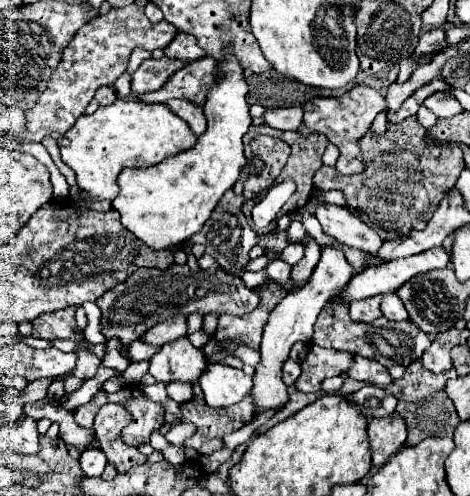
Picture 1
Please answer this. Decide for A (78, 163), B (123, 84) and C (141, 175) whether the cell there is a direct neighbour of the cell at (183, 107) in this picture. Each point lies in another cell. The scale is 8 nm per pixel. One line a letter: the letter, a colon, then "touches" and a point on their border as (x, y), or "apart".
A: touches (182, 118)
B: apart
C: touches (206, 121)

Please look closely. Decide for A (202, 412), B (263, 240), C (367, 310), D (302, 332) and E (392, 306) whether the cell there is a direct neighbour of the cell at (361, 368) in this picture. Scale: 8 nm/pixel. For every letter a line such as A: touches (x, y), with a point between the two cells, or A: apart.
A: apart
B: apart
C: apart
D: apart
E: apart

